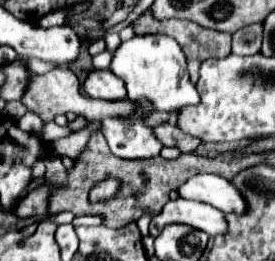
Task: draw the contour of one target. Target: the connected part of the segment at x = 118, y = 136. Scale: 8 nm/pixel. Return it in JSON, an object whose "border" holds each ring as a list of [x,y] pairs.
{"border":[[[138,103],[138,107],[132,117],[102,121],[102,133],[116,157],[146,159],[160,155],[162,143],[152,135],[152,129],[142,123],[146,113],[154,109],[150,103]]]}

